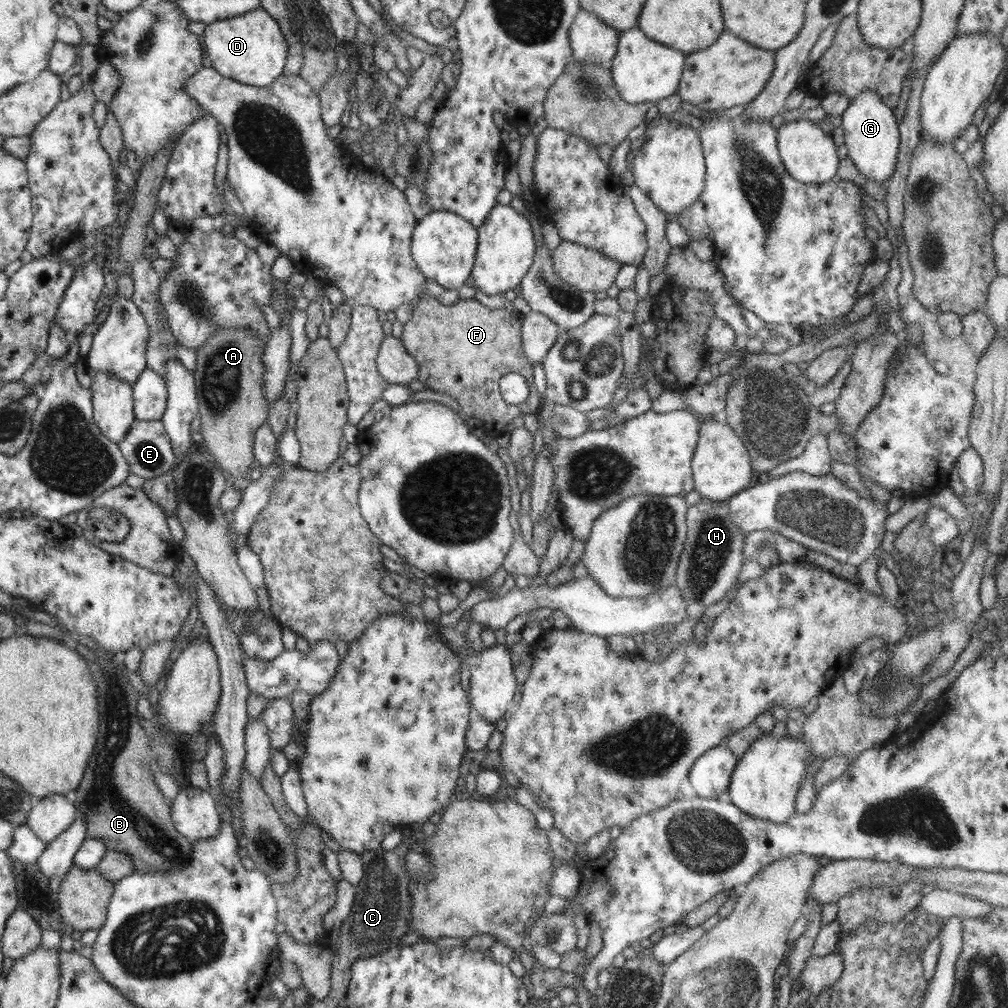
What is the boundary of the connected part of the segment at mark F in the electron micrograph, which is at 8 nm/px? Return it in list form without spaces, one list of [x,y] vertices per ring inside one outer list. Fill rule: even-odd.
[[[425,293],[422,296],[420,296],[419,300],[414,304],[414,314],[412,314],[412,318],[404,324],[404,330],[402,330],[402,336],[401,341],[403,342],[403,345],[405,346],[405,349],[409,352],[410,356],[413,356],[416,359],[416,362],[419,364],[419,373],[418,373],[418,380],[420,382],[424,382],[426,386],[431,389],[432,391],[436,392],[442,392],[442,394],[447,394],[448,396],[452,396],[456,402],[459,404],[459,408],[461,409],[461,417],[465,421],[465,423],[470,426],[471,428],[481,428],[483,432],[488,437],[498,438],[507,431],[507,429],[511,428],[511,423],[514,418],[518,418],[518,416],[521,416],[523,418],[524,415],[531,415],[534,413],[537,413],[540,409],[540,406],[542,404],[542,395],[538,393],[536,390],[536,387],[533,383],[533,366],[531,362],[526,358],[526,355],[523,351],[523,346],[521,343],[521,327],[523,322],[523,315],[520,314],[518,311],[511,311],[508,312],[508,310],[504,308],[501,309],[490,309],[489,307],[486,307],[482,305],[479,301],[474,299],[458,299],[458,302],[455,302],[454,304],[450,306],[446,306],[445,304],[442,304],[439,302],[439,300],[435,296],[430,296],[429,294]],[[509,372],[517,372],[518,374],[521,374],[528,383],[529,386],[529,397],[527,398],[526,402],[519,404],[519,405],[512,405],[508,404],[500,394],[500,389],[498,386],[500,378],[504,376],[505,374],[508,374]]]

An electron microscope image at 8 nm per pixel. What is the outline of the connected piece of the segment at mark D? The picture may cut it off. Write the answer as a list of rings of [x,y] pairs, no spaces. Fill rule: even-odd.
[[[262,8],[207,24],[201,39],[212,67],[226,78],[264,88],[283,73],[288,45],[278,23]]]

